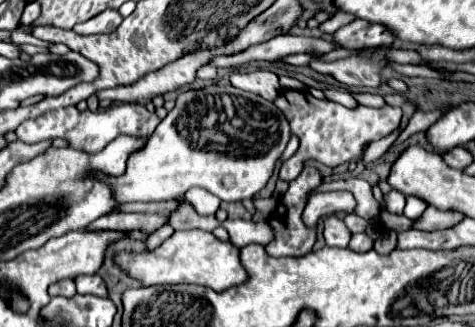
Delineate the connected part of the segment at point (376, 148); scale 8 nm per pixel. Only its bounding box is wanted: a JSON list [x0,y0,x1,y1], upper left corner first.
[363,127,401,165]

